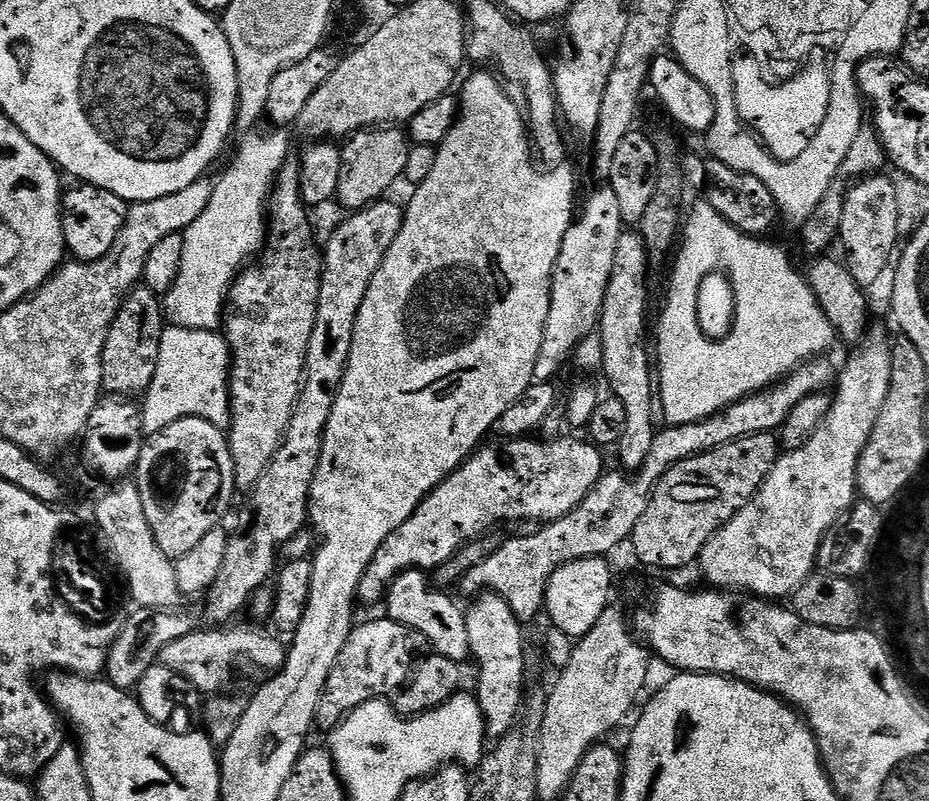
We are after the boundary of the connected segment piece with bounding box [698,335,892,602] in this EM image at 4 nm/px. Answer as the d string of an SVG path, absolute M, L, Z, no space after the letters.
M869 335L859 346L851 349L852 357L844 369L839 369L834 384L832 405L822 418L822 426L814 430L810 442L793 452L785 451L777 459L770 474L762 482L751 502L730 522L726 522L706 542L700 552L698 568L704 571L711 587L716 590L753 592L753 597L768 602L780 602L790 598L817 571L820 558L820 544L824 535L835 526L836 521L852 507L857 499L856 471L862 450L870 442L870 430L882 414L886 394L890 394L890 354L889 341L880 336Z

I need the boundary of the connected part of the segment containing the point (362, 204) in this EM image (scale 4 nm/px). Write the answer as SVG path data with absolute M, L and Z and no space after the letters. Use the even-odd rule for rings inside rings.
M396 126L363 128L361 132L347 137L340 148L342 170L338 173L338 204L353 213L370 207L376 200L385 199L391 193L388 191L404 180L409 147L409 137Z

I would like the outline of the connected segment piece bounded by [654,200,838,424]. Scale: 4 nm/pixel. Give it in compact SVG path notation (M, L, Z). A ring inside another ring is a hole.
M701 200L696 203L692 209L687 209L686 219L682 224L682 247L675 253L676 265L672 268L672 277L668 280L668 297L664 300L664 309L660 312L660 325L654 328L654 360L658 365L658 404L662 409L662 416L668 424L689 424L704 420L707 416L713 416L716 412L721 412L731 404L737 404L740 400L745 400L756 392L763 392L765 388L771 388L779 380L784 379L799 364L805 364L807 360L820 358L825 355L824 352L832 343L837 343L838 337L832 328L832 324L826 318L822 306L816 301L816 295L812 287L808 285L807 279L803 275L796 273L796 268L792 265L792 260L776 244L771 244L771 239L757 238L744 232L740 232L734 225L726 220L707 200ZM721 272L728 277L733 286L733 292L736 295L736 315L732 330L723 340L708 340L700 333L698 318L696 317L696 303L698 302L698 290L702 285L702 280L707 275Z

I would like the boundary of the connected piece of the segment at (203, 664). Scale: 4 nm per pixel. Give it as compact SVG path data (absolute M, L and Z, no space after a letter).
M228 626L223 630L212 630L216 632L200 632L193 630L190 634L186 634L186 638L178 638L178 642L170 642L170 646L166 646L162 650L159 663L164 664L170 670L174 670L176 674L186 678L192 683L193 689L198 693L208 692L207 694L220 694L225 691L224 688L232 680L232 675L236 672L236 667L240 663L249 664L252 668L261 668L262 671L268 672L264 674L275 674L280 671L280 667L284 665L286 655L286 644L275 631L267 632L264 628L232 628L236 626Z

